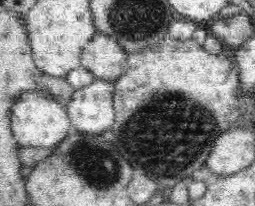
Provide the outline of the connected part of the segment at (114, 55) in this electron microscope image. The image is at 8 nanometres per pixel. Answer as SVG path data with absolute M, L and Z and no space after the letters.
M96 34L82 49L81 66L97 80L114 82L128 72L128 55L114 38Z

